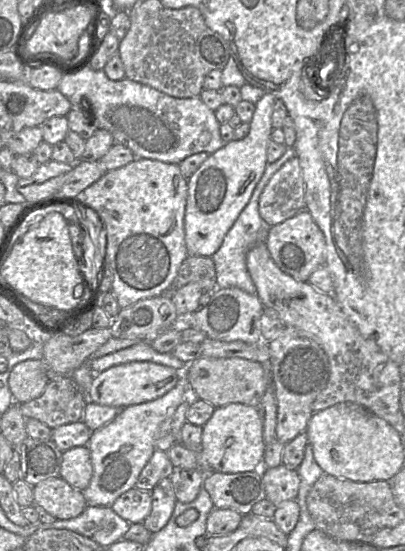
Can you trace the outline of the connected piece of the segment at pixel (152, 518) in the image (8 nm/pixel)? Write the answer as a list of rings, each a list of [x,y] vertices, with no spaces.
[[[170,478],[162,479],[151,491],[152,509],[142,522],[151,533],[160,531],[170,520],[177,502]]]

